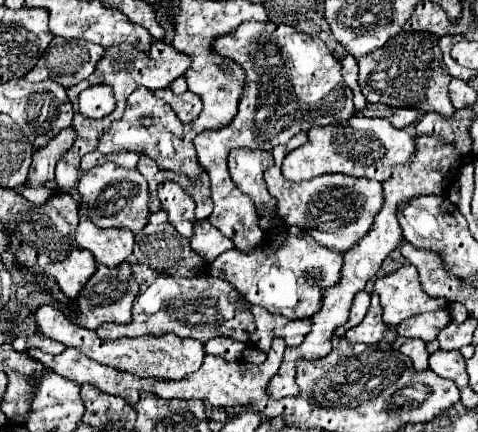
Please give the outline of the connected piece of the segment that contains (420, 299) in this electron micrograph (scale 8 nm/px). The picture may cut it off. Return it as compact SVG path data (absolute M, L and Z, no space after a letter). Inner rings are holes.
M412 264L402 266L400 270L380 278L374 284L374 292L380 296L380 304L384 308L384 324L386 326L398 326L410 316L424 314L430 310L448 310L448 300L430 298L420 280L418 272Z

